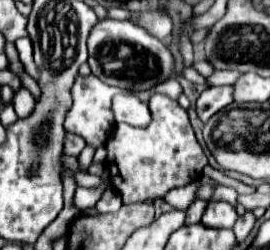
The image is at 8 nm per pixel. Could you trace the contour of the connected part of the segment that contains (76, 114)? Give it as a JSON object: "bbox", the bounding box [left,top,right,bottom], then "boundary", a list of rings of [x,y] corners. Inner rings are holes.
{"bbox":[65,76,125,148],"boundary":[[[77,76],[75,84],[73,84],[73,106],[71,110],[67,112],[67,118],[65,118],[65,130],[67,132],[73,132],[81,138],[85,138],[85,142],[93,148],[99,148],[99,146],[105,146],[105,140],[109,138],[111,134],[111,128],[113,128],[113,112],[111,112],[111,100],[115,94],[119,92],[125,92],[121,88],[115,88],[115,86],[107,86],[103,84],[101,80],[97,80],[97,76]]]}

